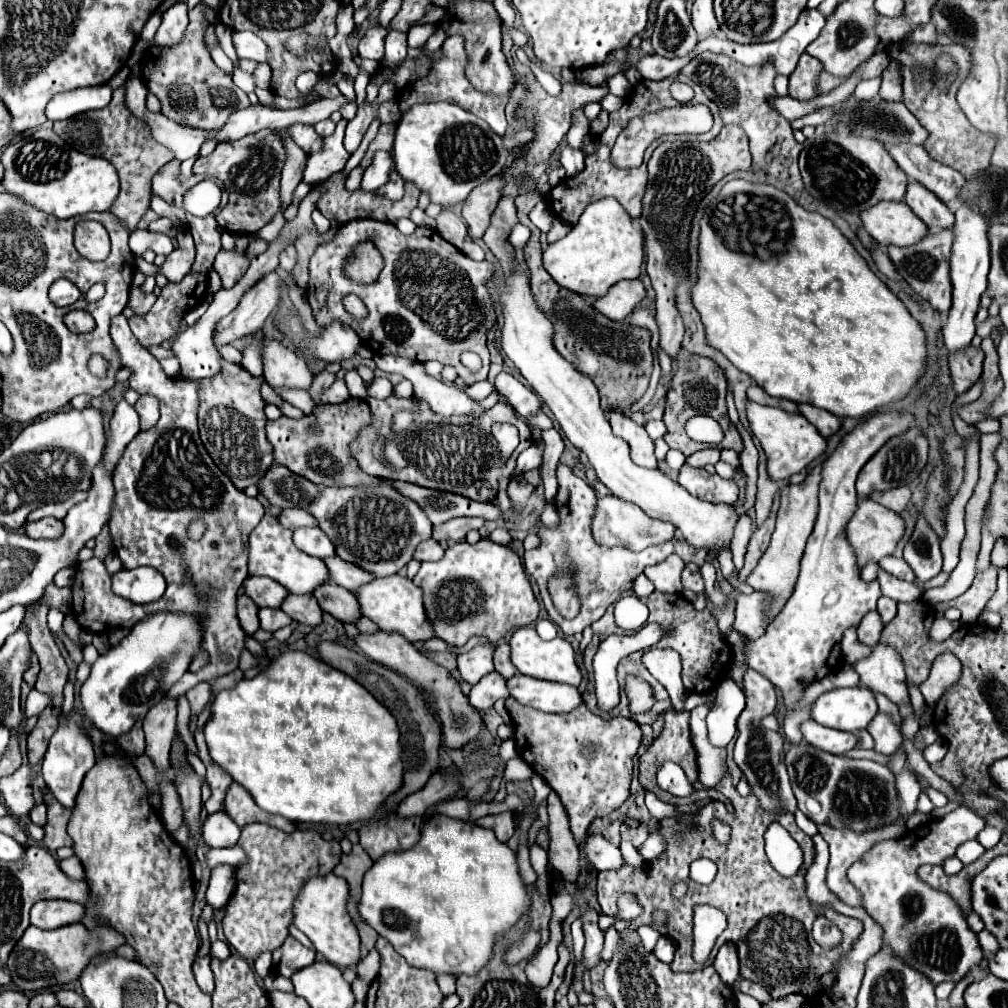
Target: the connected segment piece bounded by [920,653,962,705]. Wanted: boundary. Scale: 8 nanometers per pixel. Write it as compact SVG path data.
M943 653L933 661L930 675L924 683L920 683L920 691L928 705L934 705L944 691L954 685L962 675L962 665L952 653Z

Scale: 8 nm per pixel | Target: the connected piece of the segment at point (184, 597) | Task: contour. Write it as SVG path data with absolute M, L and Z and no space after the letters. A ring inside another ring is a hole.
M124 315L112 319L110 337L120 351L122 365L132 369L130 389L150 393L160 401L158 423L130 441L114 471L116 495L108 521L110 535L124 567L154 567L164 575L168 587L162 599L144 605L122 597L86 597L86 589L78 587L82 589L84 603L74 603L74 617L82 629L104 633L116 627L132 627L160 609L200 615L204 627L202 645L210 653L210 663L194 675L186 673L168 693L176 697L184 695L196 683L232 673L238 667L246 633L236 617L236 597L248 575L248 535L260 523L264 507L258 499L250 499L244 491L238 491L204 451L198 435L198 383L166 379L160 363L138 343ZM200 511L206 511L208 531L204 539L192 541L186 537L186 527L192 519L200 517Z

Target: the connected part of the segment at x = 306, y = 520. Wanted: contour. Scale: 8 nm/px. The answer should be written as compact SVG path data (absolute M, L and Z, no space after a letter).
M284 509L282 515L278 517L278 521L282 523L282 527L286 529L298 529L298 527L316 527L318 521L314 519L314 515L310 515L304 509Z

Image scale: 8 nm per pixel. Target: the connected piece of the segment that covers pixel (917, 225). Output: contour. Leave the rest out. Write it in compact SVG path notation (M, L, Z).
M880 201L878 205L862 211L860 217L866 231L880 247L914 245L930 233L926 223L922 223L904 201Z

